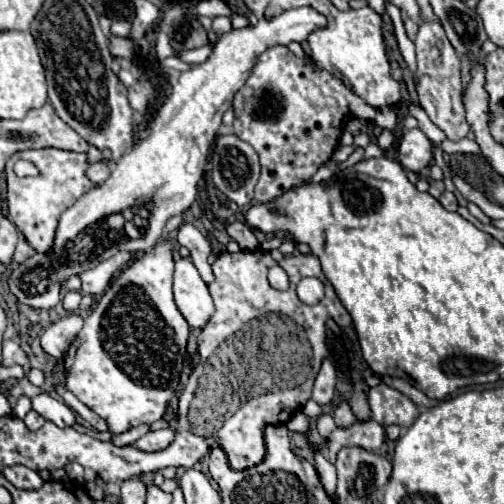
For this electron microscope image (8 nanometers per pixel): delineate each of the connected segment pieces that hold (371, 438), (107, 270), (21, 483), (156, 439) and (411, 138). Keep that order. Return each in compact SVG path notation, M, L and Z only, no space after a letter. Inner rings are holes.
M356 421L350 427L336 427L326 439L326 459L336 461L336 453L342 447L364 447L368 451L378 451L384 443L384 427L376 421Z
M120 253L114 255L112 259L106 259L104 263L100 263L100 267L94 267L92 271L86 271L84 275L80 275L82 279L82 293L90 293L90 295L102 295L104 289L110 285L112 277L130 261L130 253Z
M24 465L6 467L2 473L6 475L6 479L8 479L10 483L14 483L14 485L20 487L20 489L32 489L32 487L40 487L40 483L44 483L36 471L28 469L28 467L24 467Z
M162 429L162 431L150 431L144 437L140 437L134 445L140 451L160 451L164 447L168 447L174 439L174 431L172 429Z
M420 129L404 131L398 145L398 161L408 171L422 171L432 161L432 143Z

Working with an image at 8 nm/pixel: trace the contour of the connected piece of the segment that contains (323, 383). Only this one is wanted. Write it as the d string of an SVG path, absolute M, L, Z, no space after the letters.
M327 357L322 361L322 367L316 375L312 399L318 405L329 405L332 403L336 393L336 366L331 358Z

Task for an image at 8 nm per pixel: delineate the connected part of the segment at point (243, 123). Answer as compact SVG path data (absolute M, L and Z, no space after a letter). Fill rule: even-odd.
M274 45L258 57L252 75L234 97L234 113L236 113L236 121L232 125L234 135L250 143L260 157L262 175L254 191L254 201L258 203L270 203L276 197L284 195L286 191L310 181L318 167L330 161L338 145L338 139L344 131L344 125L350 119L374 121L376 117L376 109L370 107L358 95L354 95L338 77L322 69L310 57L296 57L286 45Z

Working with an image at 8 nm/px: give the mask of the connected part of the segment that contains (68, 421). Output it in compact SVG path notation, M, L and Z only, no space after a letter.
M40 393L40 395L32 397L32 409L36 413L40 413L44 419L56 423L58 427L68 427L76 421L72 409L64 401L54 399L48 393Z

